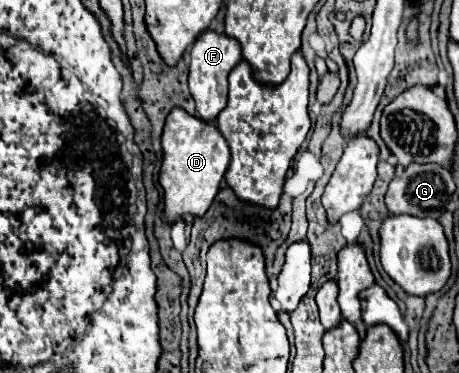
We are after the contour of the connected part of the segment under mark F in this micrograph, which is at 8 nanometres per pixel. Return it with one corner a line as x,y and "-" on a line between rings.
207,30
197,38
197,42
191,48
189,64
189,92
195,100
197,118
203,118
203,122
215,122
219,112
227,106
227,76
239,62
241,46
233,38
217,34
213,30

